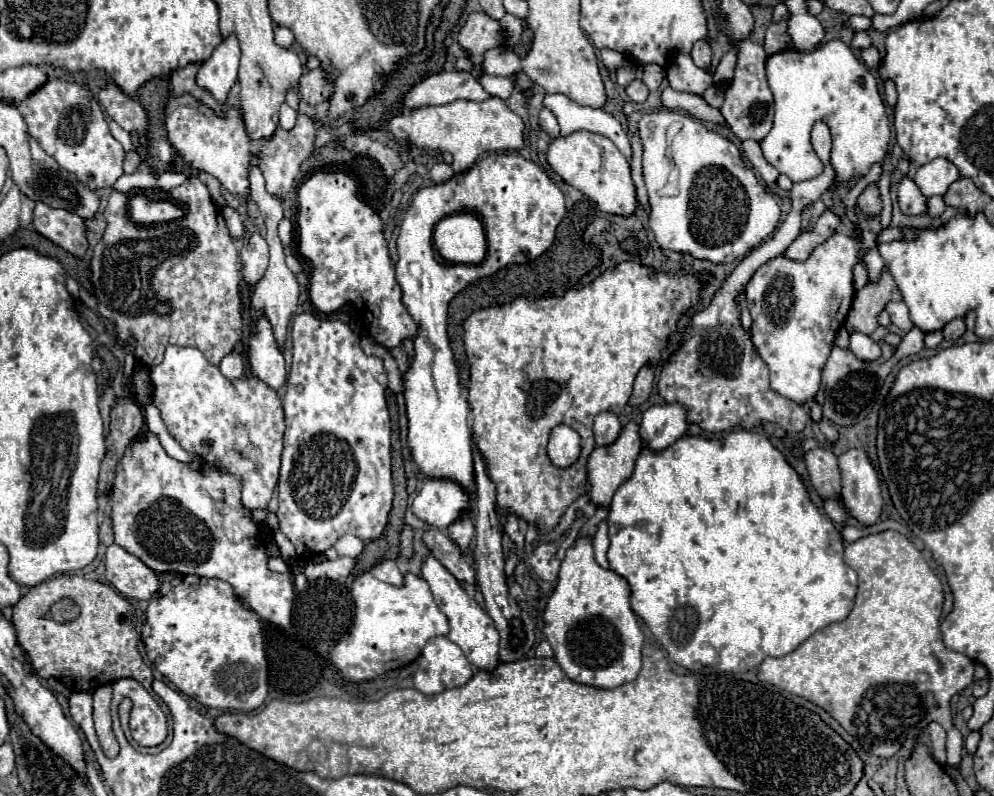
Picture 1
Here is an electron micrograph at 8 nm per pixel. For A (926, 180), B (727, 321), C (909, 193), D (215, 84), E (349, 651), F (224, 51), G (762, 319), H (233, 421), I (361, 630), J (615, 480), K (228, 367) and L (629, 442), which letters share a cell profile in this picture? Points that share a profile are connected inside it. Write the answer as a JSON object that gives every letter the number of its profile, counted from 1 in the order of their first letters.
{"A":1,"B":2,"C":3,"D":4,"E":5,"F":4,"G":6,"H":7,"I":5,"J":8,"K":9,"L":8}

